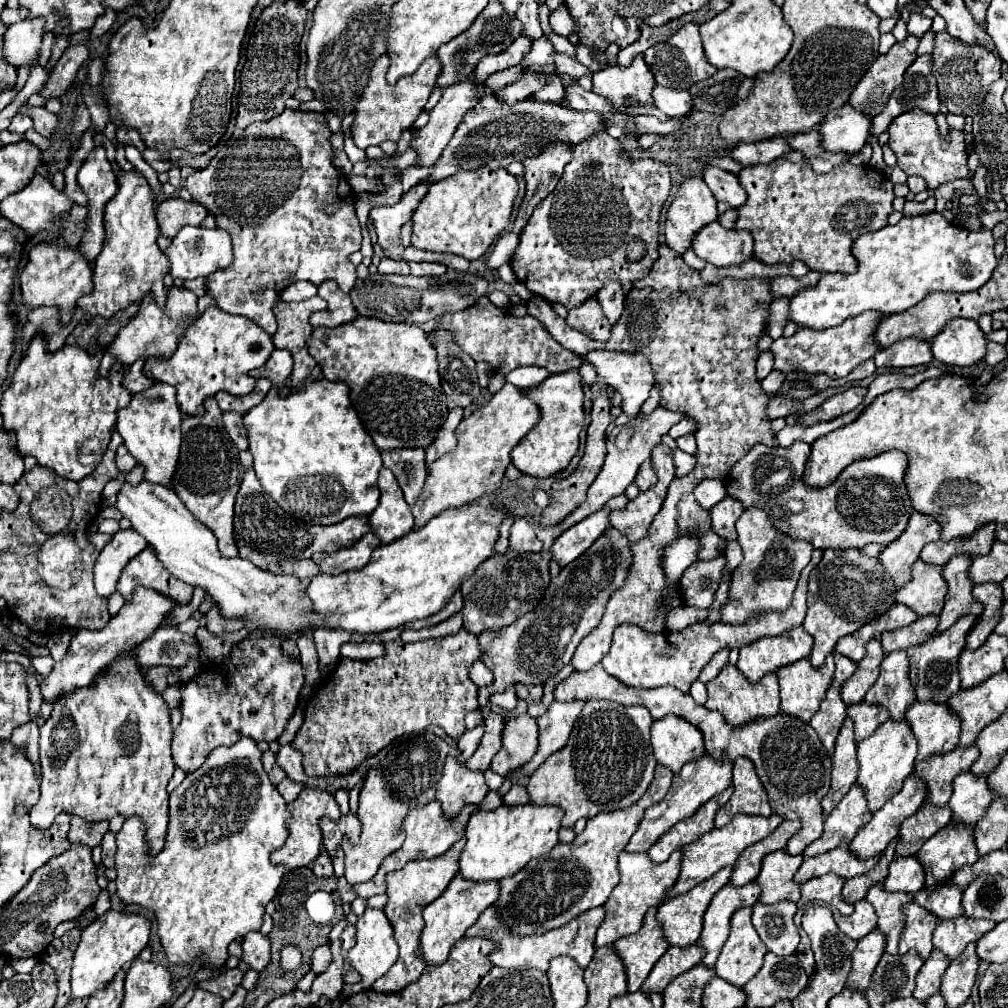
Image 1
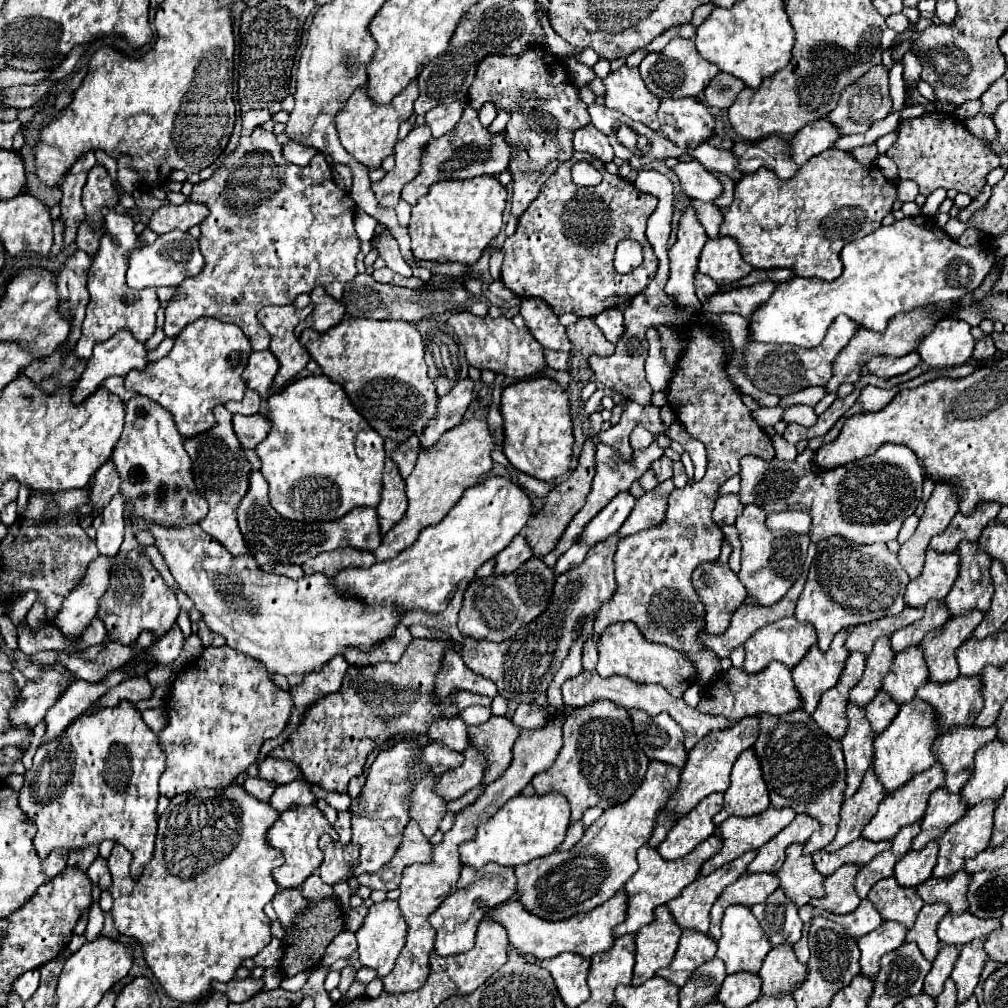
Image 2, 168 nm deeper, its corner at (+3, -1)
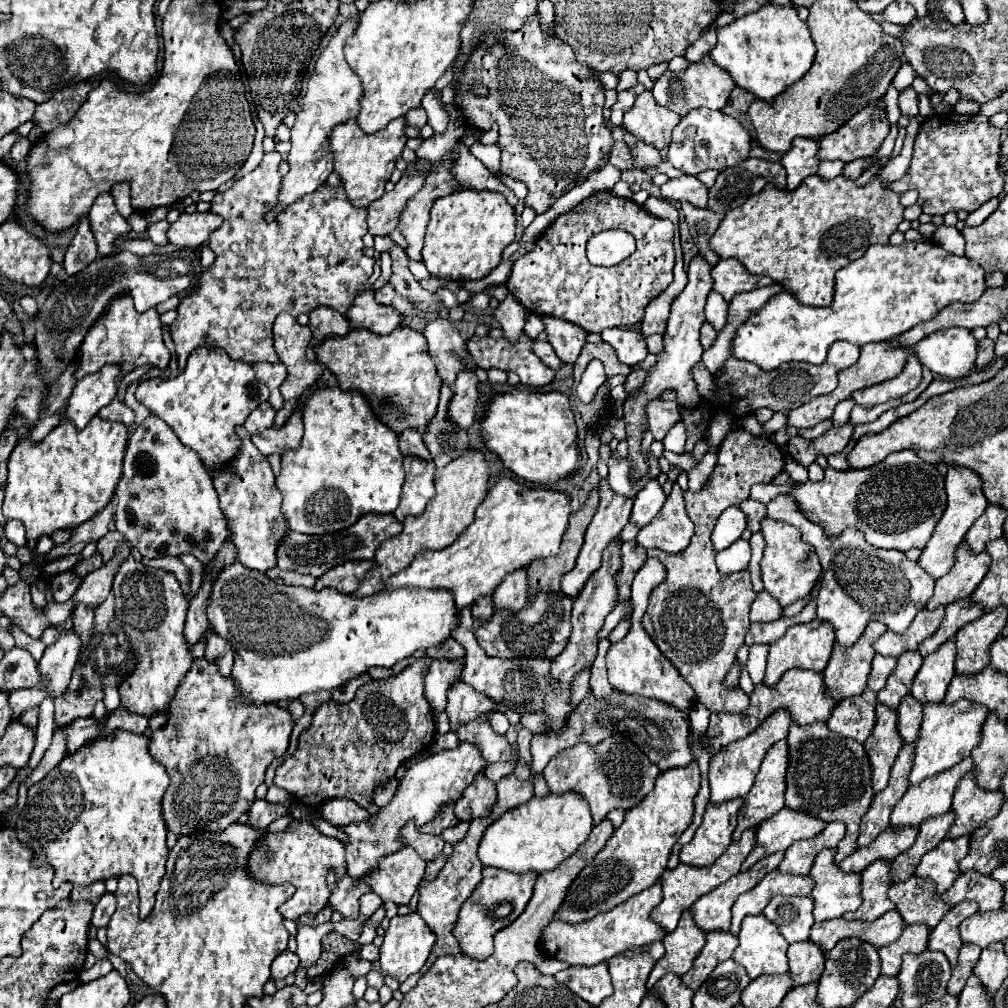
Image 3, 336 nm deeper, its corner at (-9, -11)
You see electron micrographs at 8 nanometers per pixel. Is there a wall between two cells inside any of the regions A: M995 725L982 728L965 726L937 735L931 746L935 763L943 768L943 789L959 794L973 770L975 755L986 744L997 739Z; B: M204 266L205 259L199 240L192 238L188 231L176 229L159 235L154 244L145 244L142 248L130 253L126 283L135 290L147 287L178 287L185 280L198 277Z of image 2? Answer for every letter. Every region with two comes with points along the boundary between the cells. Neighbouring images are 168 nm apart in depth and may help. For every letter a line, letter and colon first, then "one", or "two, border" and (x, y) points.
A: one
B: one

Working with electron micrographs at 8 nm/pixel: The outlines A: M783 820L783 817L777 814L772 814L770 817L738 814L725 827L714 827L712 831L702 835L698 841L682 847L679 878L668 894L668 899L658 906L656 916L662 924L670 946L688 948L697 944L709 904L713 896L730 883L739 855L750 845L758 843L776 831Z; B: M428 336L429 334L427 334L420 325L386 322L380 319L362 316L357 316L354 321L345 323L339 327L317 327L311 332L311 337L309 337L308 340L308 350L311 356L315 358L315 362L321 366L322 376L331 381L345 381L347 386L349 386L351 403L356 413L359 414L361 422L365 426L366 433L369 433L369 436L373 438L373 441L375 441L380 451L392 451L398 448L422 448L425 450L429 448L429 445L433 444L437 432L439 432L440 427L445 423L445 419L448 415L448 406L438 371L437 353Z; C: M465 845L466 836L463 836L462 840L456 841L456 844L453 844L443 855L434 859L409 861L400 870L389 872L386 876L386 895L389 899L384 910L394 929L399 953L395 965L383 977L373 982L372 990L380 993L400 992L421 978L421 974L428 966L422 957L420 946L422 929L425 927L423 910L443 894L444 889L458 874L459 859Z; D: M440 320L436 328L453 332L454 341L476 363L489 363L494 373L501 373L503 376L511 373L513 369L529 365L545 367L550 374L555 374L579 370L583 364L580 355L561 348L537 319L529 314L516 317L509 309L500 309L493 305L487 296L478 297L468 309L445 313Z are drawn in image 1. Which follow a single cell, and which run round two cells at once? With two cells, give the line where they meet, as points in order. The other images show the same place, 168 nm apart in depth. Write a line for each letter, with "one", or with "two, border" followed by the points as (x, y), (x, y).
A: two, border (733, 866), (723, 866), (689, 890), (674, 894), (668, 898)
B: one
C: one
D: one

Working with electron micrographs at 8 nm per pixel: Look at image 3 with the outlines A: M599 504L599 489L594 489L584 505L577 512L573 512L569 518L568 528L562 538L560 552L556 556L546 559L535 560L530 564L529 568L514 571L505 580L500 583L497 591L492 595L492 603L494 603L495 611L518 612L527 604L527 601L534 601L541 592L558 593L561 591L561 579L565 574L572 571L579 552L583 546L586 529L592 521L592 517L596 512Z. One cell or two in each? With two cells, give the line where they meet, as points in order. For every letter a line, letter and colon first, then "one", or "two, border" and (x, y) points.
A: two, border (525, 569), (526, 597), (528, 599)

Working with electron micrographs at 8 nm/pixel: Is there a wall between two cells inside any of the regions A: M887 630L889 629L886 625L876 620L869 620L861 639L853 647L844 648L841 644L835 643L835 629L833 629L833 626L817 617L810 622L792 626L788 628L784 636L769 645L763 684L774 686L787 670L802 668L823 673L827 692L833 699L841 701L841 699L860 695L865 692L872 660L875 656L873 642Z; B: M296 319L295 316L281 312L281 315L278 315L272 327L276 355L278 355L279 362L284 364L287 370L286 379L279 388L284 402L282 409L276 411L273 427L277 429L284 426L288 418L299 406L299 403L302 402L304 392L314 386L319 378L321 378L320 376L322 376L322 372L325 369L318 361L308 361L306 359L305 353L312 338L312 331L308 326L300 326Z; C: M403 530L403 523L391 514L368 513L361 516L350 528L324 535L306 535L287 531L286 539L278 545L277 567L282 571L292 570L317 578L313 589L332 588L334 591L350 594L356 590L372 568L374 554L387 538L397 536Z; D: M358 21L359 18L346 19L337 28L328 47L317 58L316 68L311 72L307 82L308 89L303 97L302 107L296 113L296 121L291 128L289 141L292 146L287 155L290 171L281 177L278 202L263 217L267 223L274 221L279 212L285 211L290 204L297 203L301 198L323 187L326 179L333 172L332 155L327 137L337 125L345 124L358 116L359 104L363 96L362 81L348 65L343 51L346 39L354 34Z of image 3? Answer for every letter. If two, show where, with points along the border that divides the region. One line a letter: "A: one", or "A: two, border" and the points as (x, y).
A: two, border (835, 643), (822, 670), (823, 672)
B: one
C: two, border (372, 561), (352, 559), (331, 568), (317, 579)
D: one

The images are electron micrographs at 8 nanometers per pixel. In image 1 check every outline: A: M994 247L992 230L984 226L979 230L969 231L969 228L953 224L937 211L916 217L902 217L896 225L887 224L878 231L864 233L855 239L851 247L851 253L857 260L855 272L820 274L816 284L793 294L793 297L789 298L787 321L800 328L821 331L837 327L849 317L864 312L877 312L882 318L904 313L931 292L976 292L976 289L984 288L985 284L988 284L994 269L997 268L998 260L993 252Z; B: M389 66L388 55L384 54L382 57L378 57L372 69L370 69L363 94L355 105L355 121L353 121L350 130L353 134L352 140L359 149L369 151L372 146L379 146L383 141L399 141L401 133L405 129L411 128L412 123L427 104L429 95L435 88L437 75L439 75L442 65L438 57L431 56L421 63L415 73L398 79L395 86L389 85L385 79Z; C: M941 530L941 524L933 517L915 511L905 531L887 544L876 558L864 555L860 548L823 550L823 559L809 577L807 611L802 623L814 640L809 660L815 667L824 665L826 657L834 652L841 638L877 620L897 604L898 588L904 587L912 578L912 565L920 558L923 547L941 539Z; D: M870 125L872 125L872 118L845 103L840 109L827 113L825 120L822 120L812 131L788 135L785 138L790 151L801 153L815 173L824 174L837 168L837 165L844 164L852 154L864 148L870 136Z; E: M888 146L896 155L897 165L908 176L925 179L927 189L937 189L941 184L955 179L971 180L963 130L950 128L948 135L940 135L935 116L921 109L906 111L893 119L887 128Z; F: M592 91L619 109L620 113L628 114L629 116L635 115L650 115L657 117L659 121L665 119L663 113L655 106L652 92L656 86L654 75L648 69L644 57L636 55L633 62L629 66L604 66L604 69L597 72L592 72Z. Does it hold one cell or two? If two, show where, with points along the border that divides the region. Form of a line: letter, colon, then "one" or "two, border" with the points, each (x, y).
A: one
B: one
C: two, border (876, 558), (887, 573), (897, 588)
D: two, border (817, 128), (819, 142), (826, 149), (831, 152), (840, 151), (851, 154)
E: one
F: one

